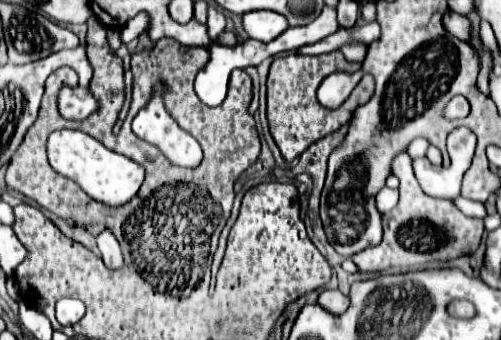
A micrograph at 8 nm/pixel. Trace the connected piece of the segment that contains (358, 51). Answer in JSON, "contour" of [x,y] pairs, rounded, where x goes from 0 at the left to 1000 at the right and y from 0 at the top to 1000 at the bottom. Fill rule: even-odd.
{"contour":[[[705,129],[705,135],[689,135],[689,141],[681,141],[681,153],[689,159],[689,171],[693,171],[693,176],[725,182],[733,141],[729,141],[729,135],[721,135],[721,129]]]}

